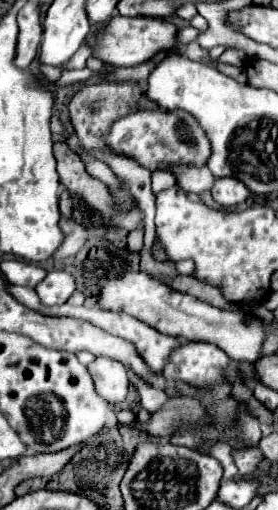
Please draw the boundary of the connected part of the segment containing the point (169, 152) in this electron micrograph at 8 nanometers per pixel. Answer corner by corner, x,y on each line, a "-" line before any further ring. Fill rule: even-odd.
139,110
135,114
123,116
111,124
111,130
103,136
107,148
111,148
119,156
133,158
145,168
159,168
167,164
195,164
201,166
207,162
211,154
209,140
205,132
199,128
197,120
181,110
169,112
151,112

